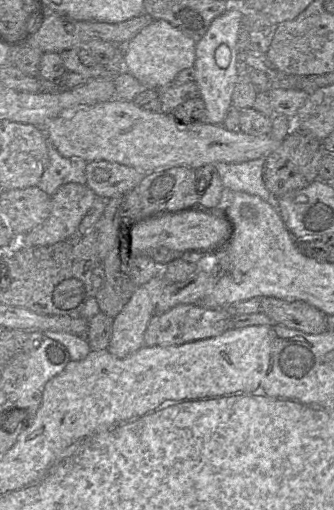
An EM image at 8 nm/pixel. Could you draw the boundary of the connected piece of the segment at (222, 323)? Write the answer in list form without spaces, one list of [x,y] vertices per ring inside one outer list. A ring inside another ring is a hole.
[[[179,304],[152,317],[144,334],[143,346],[175,346],[214,337],[230,329],[232,317],[221,308],[206,308],[197,304]]]

